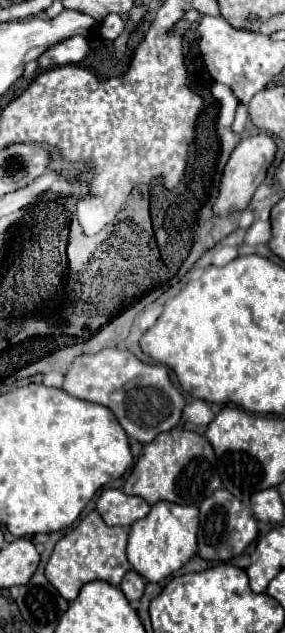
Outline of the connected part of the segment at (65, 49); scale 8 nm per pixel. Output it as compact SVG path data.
M81 35L69 37L51 49L47 49L39 57L39 67L41 69L51 69L51 67L61 67L61 65L75 65L79 63L85 55L89 53L89 41Z

